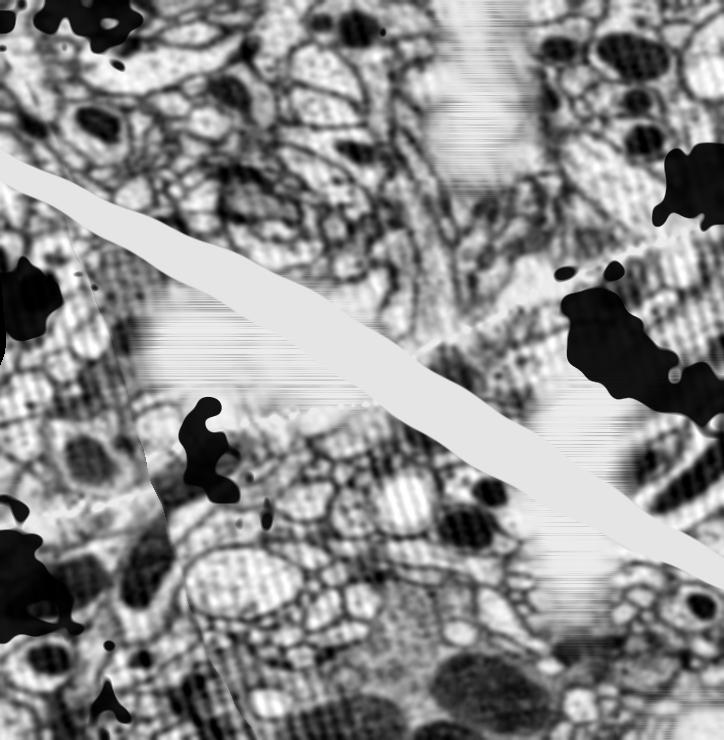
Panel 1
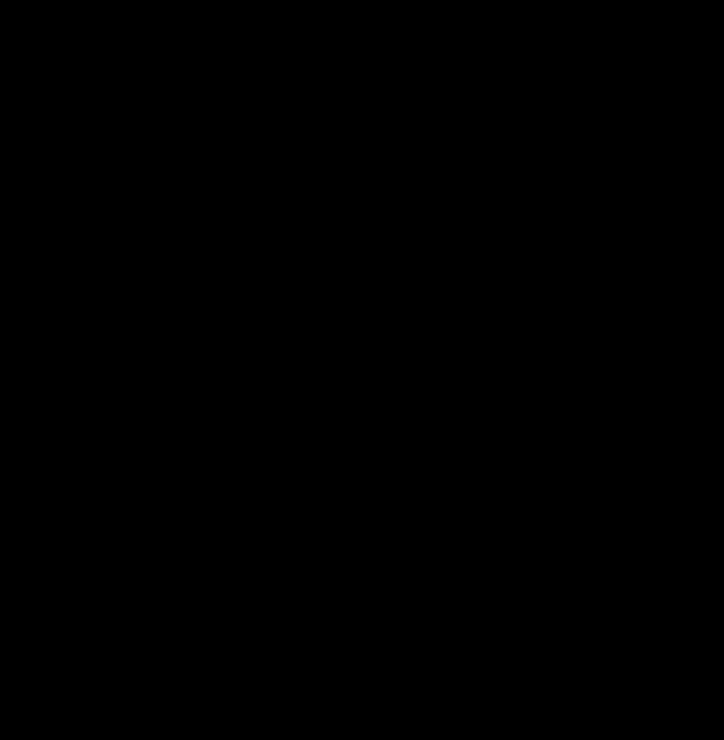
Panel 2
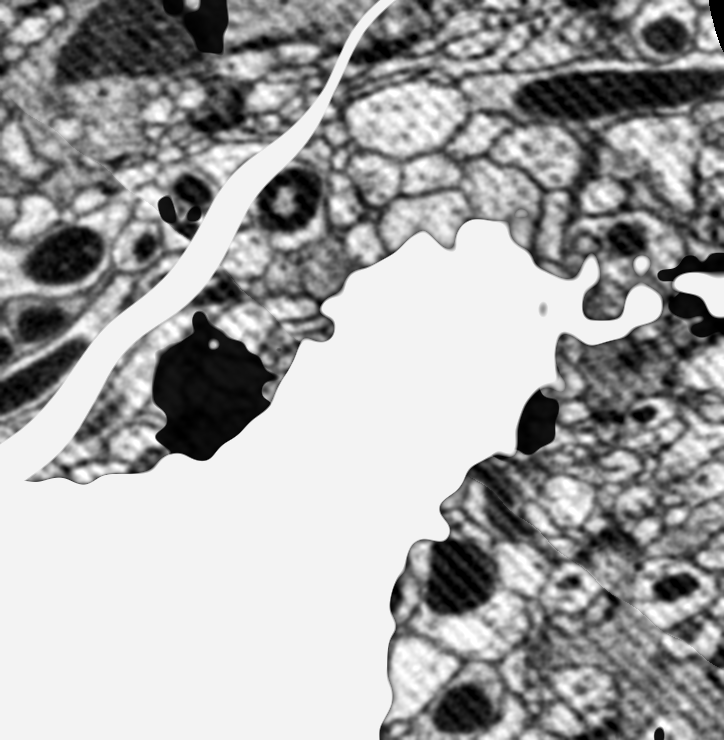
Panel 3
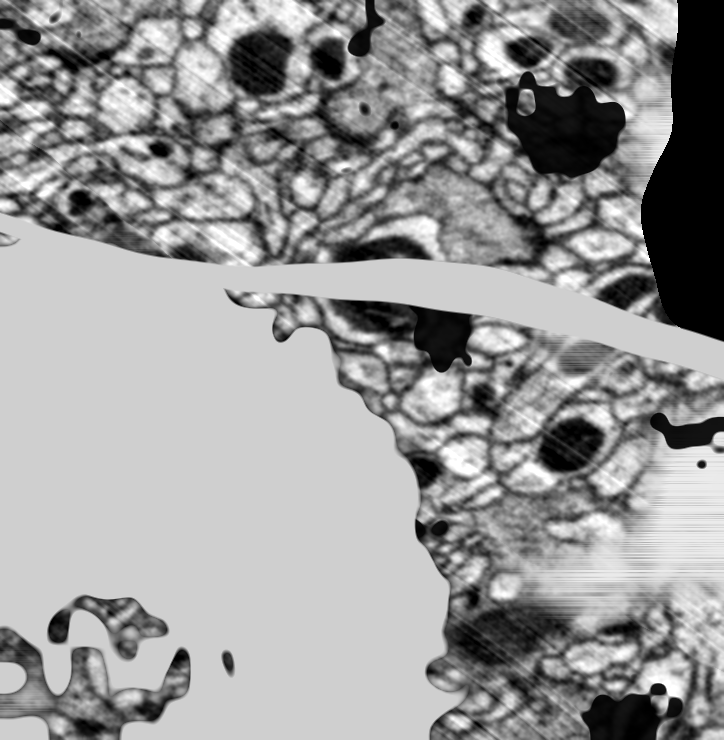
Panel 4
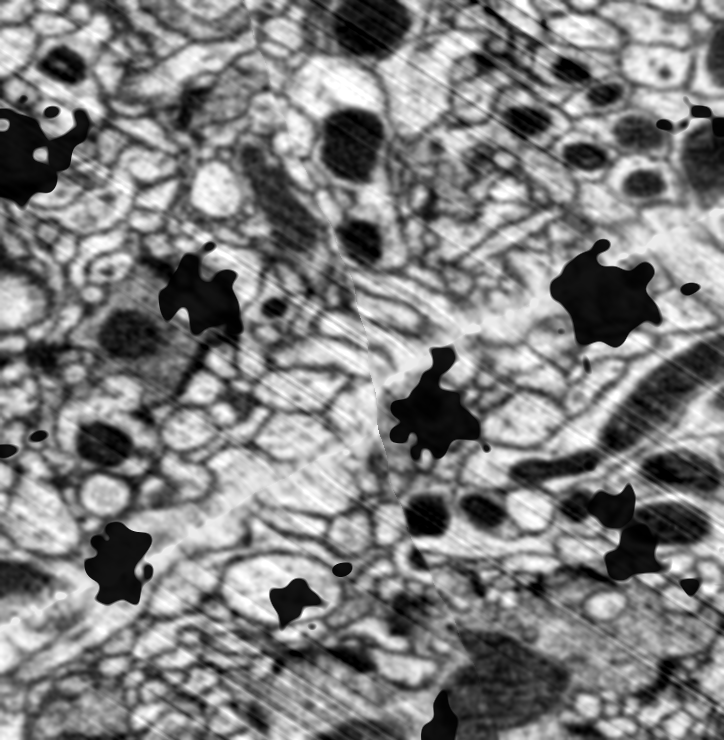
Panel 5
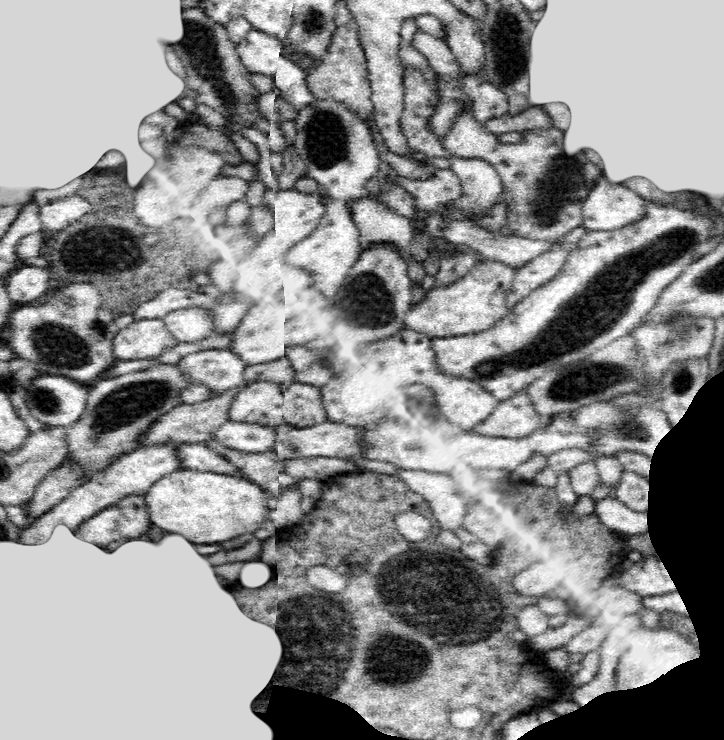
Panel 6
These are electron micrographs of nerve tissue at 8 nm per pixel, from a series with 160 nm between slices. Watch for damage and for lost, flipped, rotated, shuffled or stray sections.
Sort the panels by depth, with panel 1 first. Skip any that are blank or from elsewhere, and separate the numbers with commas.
1, 6, 5, 3, 4

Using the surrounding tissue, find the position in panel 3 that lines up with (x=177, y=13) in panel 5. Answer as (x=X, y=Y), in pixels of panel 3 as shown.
(x=694, y=706)

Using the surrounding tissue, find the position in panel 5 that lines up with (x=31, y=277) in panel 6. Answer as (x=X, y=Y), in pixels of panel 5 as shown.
(x=68, y=366)

